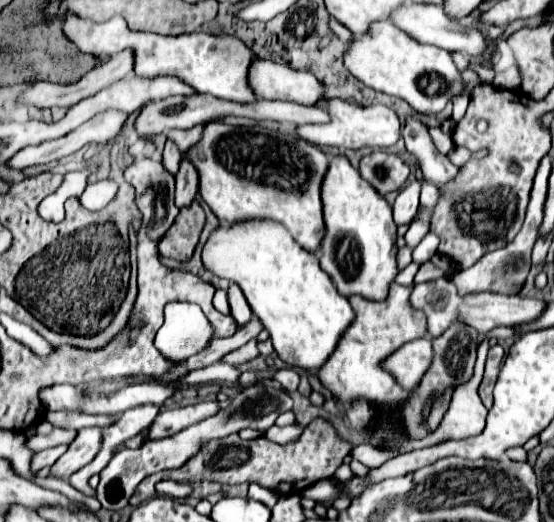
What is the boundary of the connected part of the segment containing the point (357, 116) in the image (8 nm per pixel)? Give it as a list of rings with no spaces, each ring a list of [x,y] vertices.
[[[321,98],[315,106],[323,106],[331,114],[331,122],[327,124],[299,124],[295,126],[295,134],[299,138],[315,144],[315,146],[335,146],[339,150],[357,150],[365,146],[387,148],[393,146],[401,136],[401,122],[397,114],[387,106],[355,106],[341,98]]]

